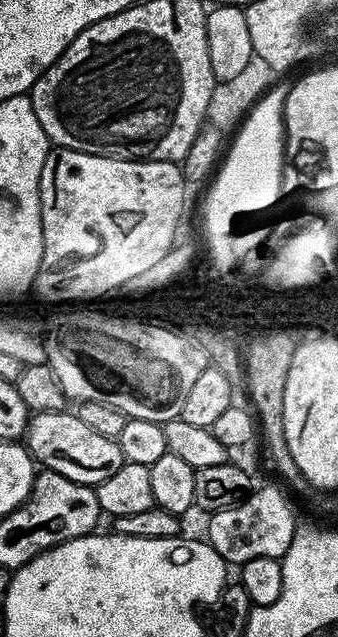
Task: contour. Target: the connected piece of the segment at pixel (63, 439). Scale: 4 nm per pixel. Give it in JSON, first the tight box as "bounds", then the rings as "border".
{"bounds":[25,411,125,485],"border":[[[74,411],[36,412],[28,421],[25,444],[32,457],[50,472],[61,474],[78,484],[97,485],[117,474],[125,463],[118,439],[97,434]]]}

